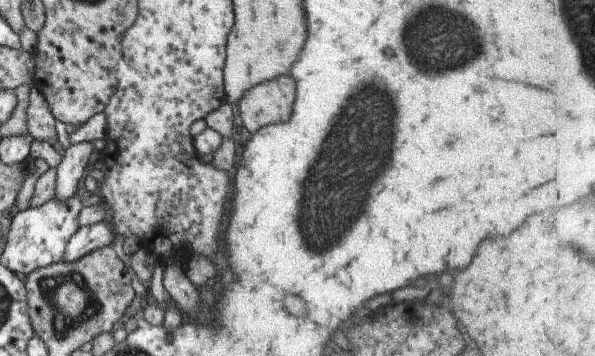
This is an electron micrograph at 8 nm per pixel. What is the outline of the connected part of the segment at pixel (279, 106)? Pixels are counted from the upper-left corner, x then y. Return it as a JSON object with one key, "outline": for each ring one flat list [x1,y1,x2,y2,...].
{"outline":[[291,76,265,80,247,90,239,101,240,120,251,134,269,124,287,122,295,102,295,82]]}

